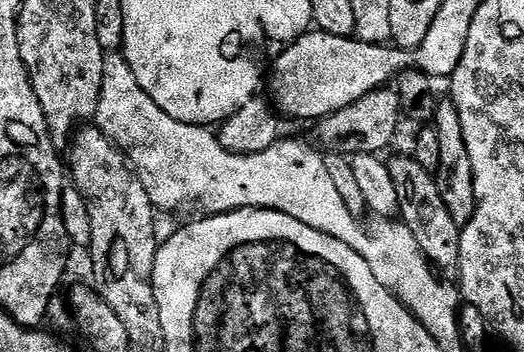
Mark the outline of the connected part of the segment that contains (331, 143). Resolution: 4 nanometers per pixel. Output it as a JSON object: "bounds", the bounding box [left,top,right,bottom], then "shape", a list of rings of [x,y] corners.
{"bounds":[318,89,401,155],"shape":[[[393,89],[370,91],[361,101],[345,105],[337,113],[318,120],[319,139],[323,142],[322,150],[336,155],[379,155],[395,139],[401,124],[399,98]]]}

